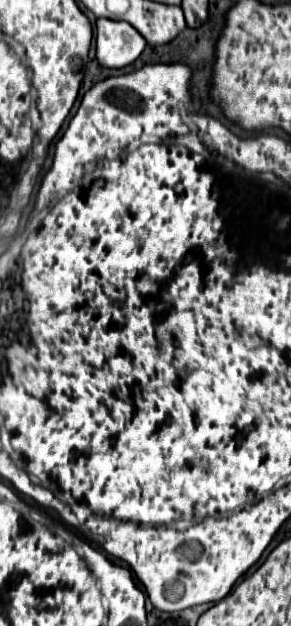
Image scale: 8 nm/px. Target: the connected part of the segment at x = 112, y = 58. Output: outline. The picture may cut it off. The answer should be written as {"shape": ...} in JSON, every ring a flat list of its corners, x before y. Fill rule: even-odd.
{"shape":[[96,21,96,57,100,65,120,69,134,63,146,47,144,37,126,21]]}

